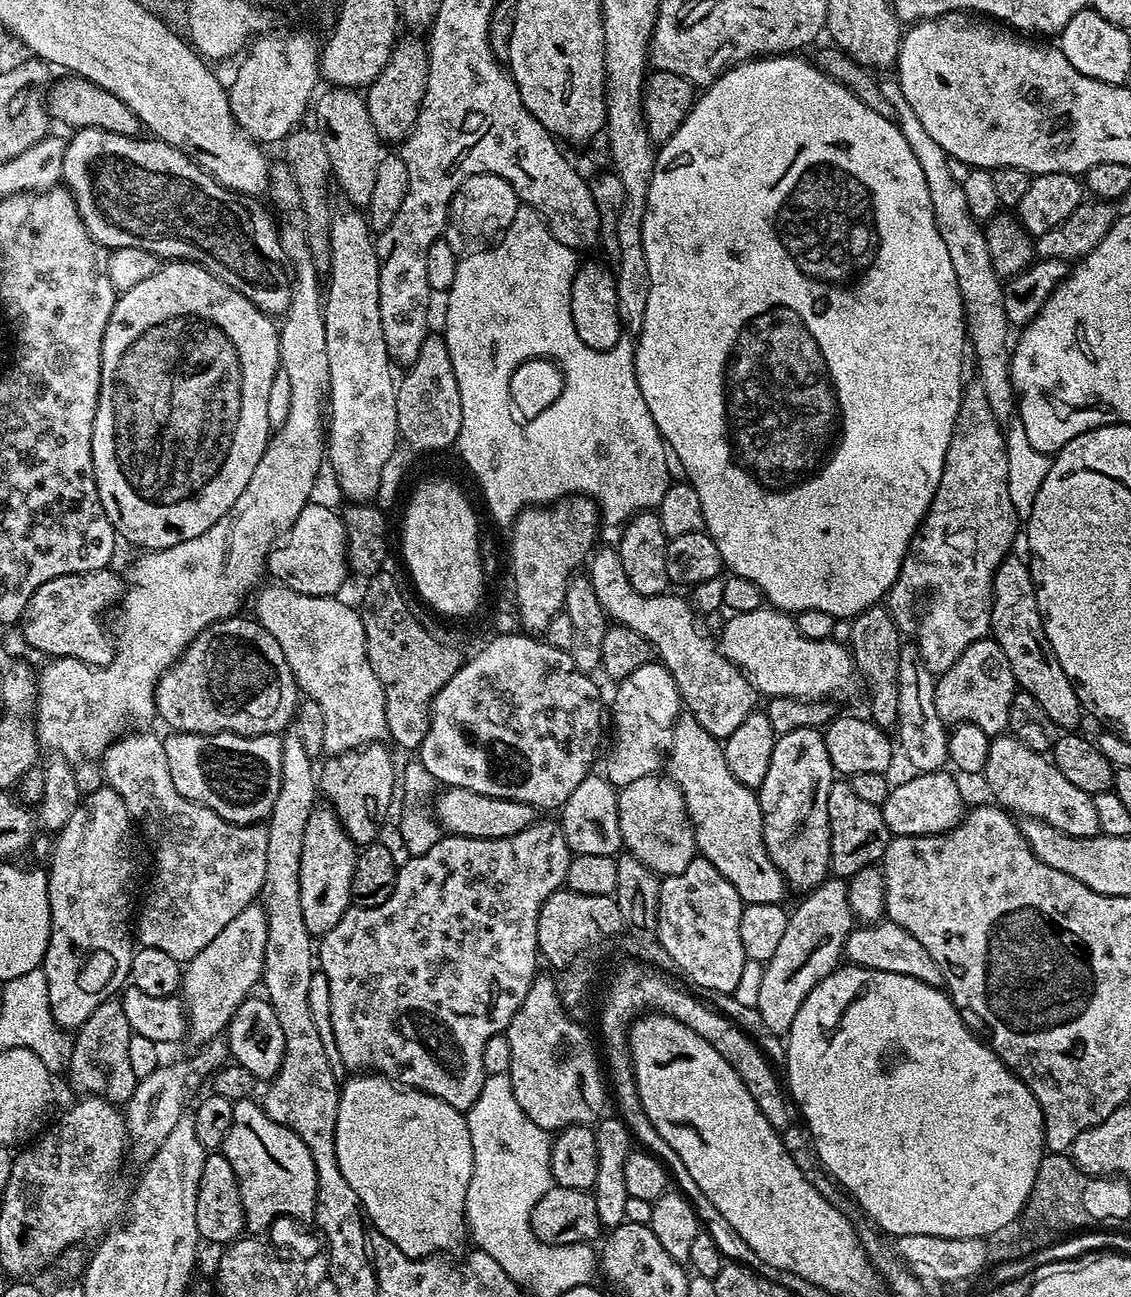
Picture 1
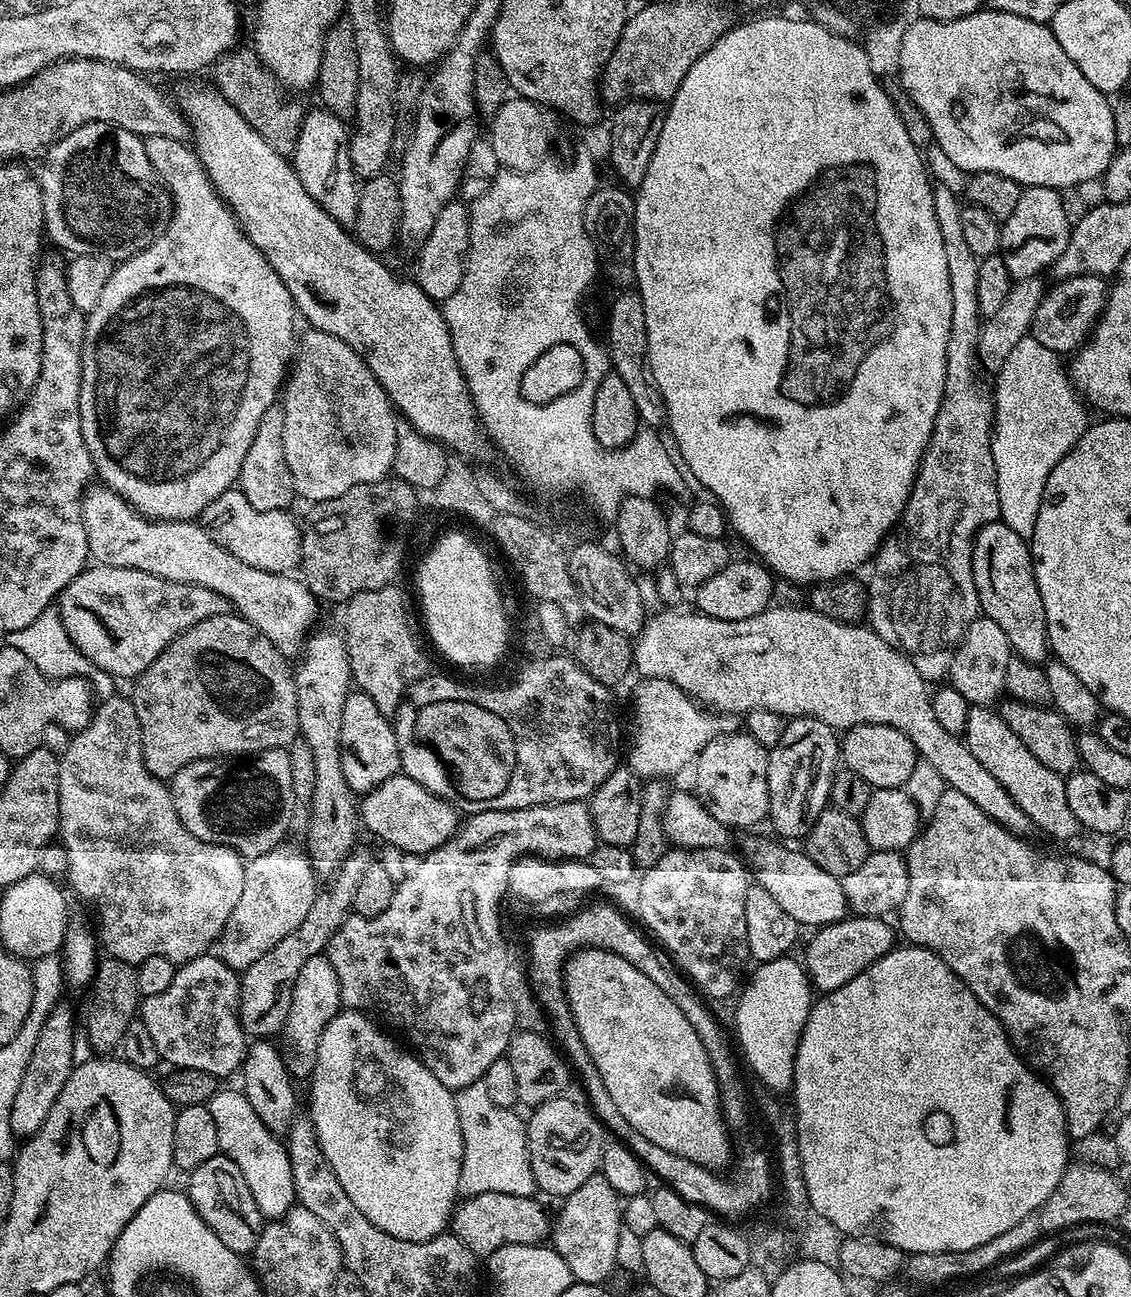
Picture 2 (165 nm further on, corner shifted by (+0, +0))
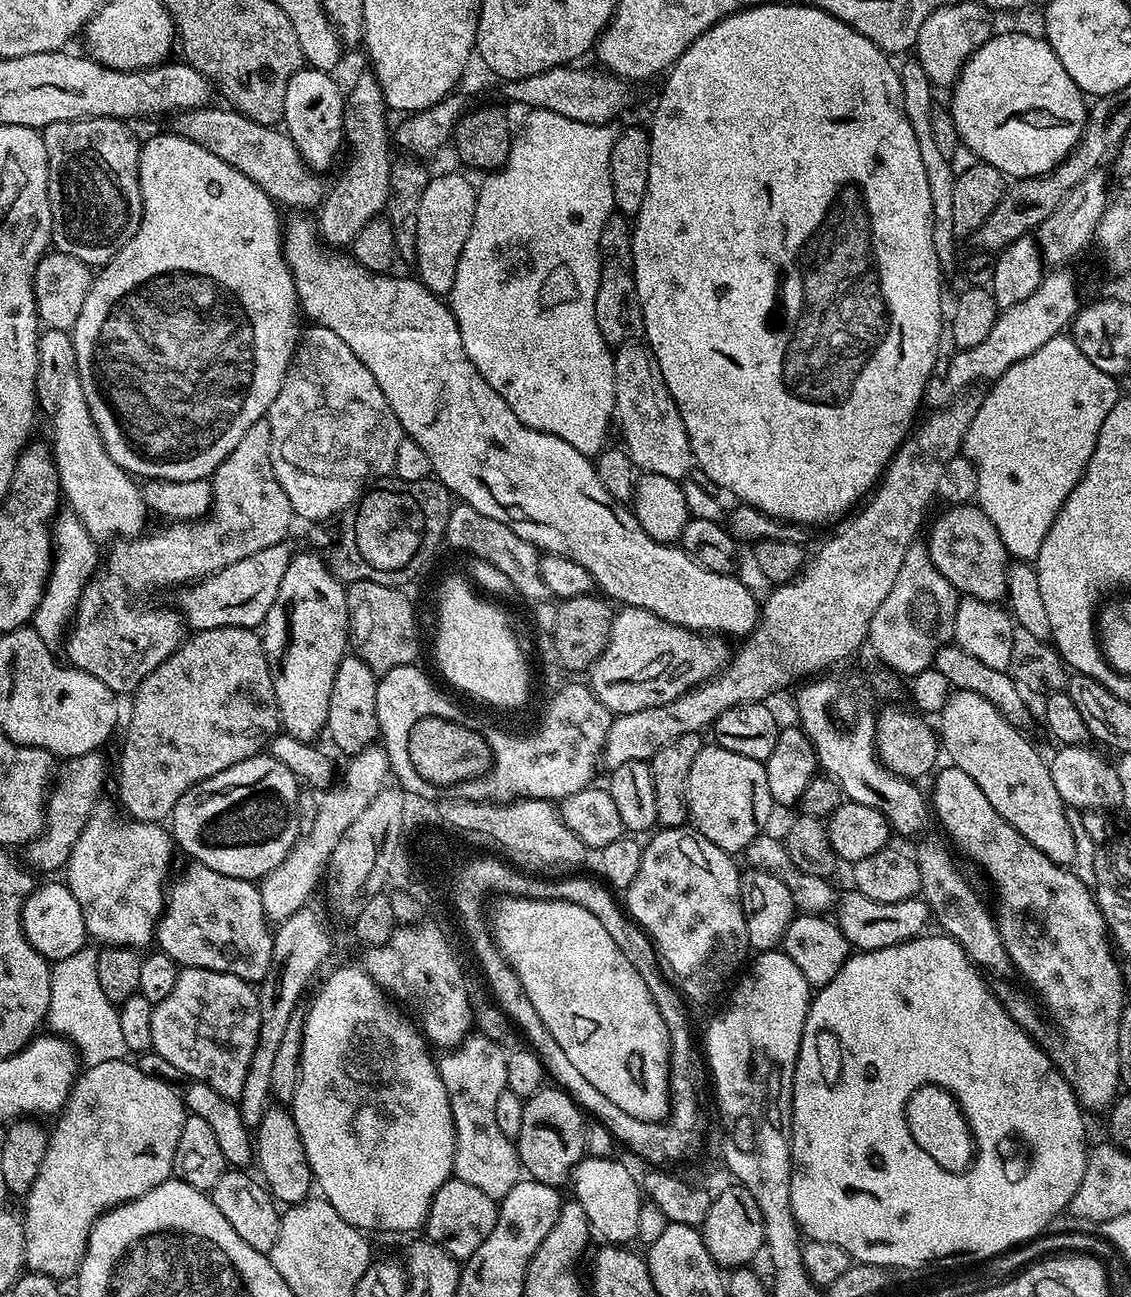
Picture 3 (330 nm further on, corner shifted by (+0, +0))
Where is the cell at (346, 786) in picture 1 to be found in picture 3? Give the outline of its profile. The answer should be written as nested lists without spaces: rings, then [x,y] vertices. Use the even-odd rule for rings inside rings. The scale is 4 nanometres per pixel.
[[[346,654],[338,666],[338,674],[334,674],[334,690],[330,690],[330,714],[326,725],[326,736],[336,743],[340,752],[345,752],[345,757],[351,758],[364,748],[371,748],[377,743],[380,727],[378,726],[378,714],[376,713],[376,681],[377,673],[362,662],[355,654]]]

